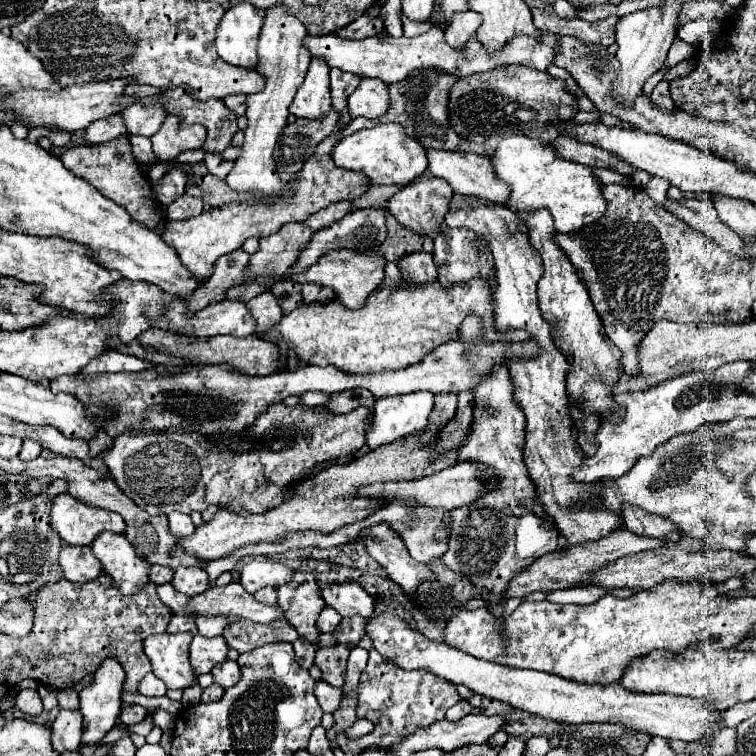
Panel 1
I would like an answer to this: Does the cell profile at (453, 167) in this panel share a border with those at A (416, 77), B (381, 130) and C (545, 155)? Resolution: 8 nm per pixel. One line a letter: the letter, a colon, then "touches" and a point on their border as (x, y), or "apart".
A: touches (440, 149)
B: touches (427, 160)
C: touches (501, 179)

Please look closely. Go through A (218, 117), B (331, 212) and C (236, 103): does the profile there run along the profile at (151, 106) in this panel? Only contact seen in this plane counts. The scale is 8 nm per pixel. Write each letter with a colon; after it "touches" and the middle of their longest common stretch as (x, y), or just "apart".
A: touches (164, 104)
B: apart
C: apart

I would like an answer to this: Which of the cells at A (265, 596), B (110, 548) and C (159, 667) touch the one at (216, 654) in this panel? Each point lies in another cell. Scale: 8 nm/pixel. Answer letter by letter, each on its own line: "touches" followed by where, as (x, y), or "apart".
A: apart
B: apart
C: touches (189, 657)

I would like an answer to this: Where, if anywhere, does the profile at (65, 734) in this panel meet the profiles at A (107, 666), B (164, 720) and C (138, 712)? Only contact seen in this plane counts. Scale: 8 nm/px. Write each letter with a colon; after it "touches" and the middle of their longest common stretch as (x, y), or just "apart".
A: touches (82, 725)
B: apart
C: apart

